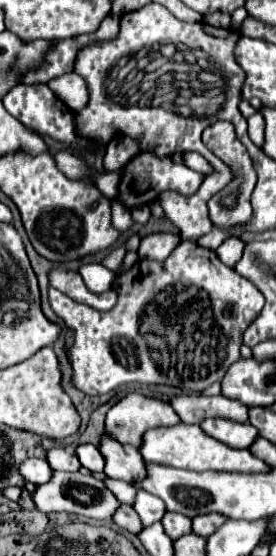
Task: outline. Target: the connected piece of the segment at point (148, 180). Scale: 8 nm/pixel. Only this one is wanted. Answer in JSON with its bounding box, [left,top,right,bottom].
[119,153,203,209]

